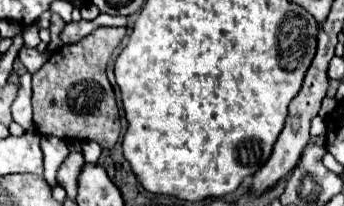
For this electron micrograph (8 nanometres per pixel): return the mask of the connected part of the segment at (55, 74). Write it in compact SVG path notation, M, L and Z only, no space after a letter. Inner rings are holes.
M98 27L76 45L64 45L52 53L48 63L32 77L32 107L34 107L34 127L40 135L54 135L64 141L70 139L90 139L96 141L100 147L114 147L120 137L120 121L118 121L118 107L114 99L114 89L106 77L106 63L124 37L126 27Z

